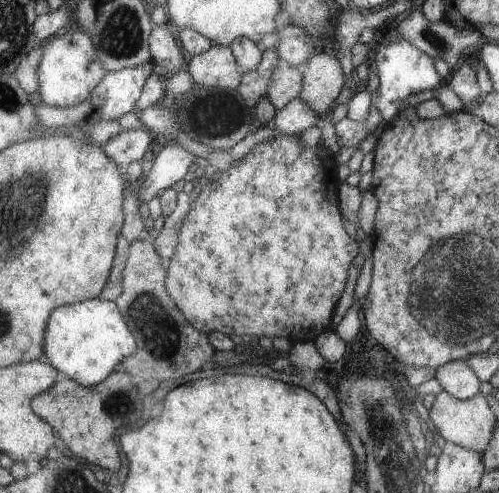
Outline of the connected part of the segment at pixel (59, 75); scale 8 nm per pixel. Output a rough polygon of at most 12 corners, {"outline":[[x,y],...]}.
{"outline":[[74,26],[47,43],[38,72],[43,104],[71,107],[106,75]]}

